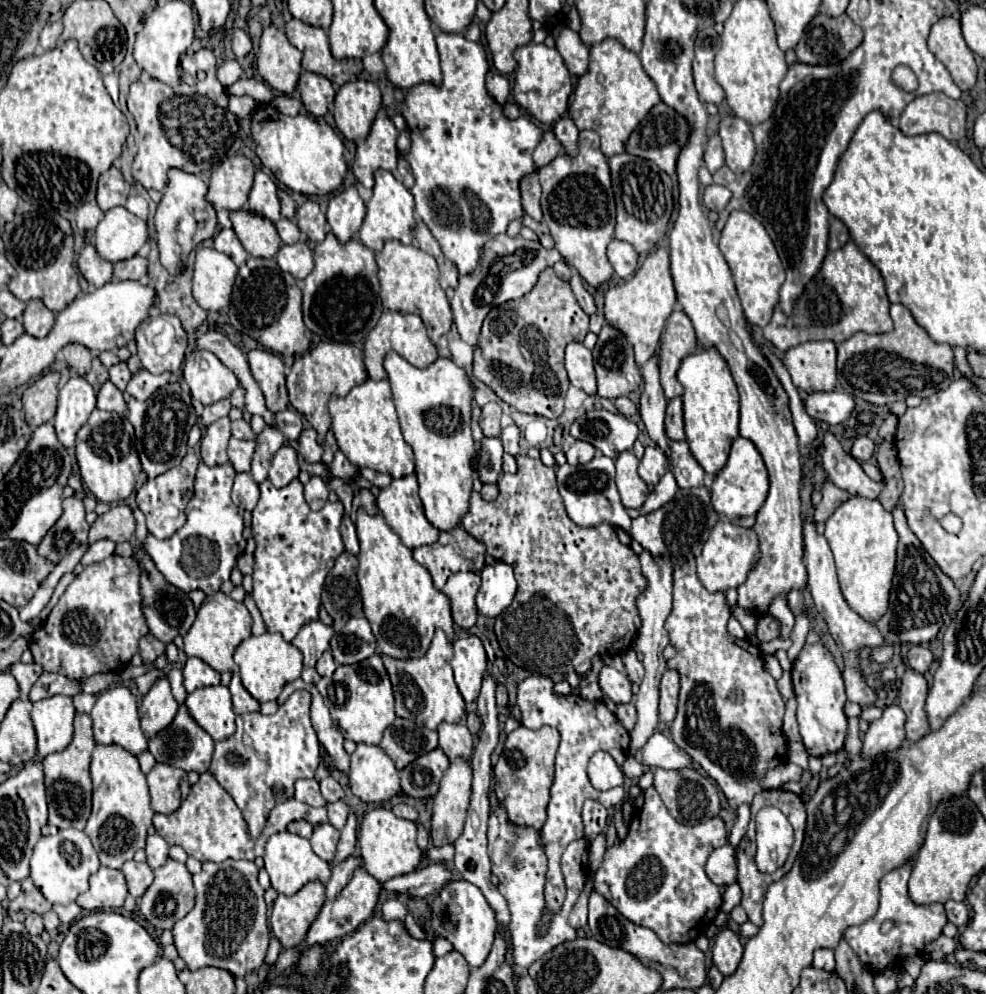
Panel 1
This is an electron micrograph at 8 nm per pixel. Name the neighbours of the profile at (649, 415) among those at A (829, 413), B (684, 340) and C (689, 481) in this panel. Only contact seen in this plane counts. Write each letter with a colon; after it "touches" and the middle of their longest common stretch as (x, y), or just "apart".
A: apart
B: touches (658, 379)
C: touches (669, 449)

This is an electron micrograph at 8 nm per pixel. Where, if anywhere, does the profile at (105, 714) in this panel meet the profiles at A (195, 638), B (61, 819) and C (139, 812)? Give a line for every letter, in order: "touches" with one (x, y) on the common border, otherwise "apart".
A: apart
B: touches (92, 729)
C: touches (120, 745)

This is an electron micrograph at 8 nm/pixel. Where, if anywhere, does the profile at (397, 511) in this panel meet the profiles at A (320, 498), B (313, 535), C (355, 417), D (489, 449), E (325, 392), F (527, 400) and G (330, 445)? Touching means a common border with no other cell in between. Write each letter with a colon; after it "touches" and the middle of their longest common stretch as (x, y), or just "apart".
A: apart
B: apart
C: touches (403, 475)
D: apart
E: apart
F: apart
G: apart

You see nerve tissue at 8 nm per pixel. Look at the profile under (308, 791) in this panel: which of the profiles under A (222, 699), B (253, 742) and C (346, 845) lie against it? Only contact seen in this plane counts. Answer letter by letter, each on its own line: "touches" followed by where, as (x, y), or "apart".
A: apart
B: touches (296, 780)
C: apart

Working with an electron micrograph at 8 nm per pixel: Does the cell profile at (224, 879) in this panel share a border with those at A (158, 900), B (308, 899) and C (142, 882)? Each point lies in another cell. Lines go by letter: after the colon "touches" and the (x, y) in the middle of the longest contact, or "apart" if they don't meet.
A: touches (193, 905)
B: touches (268, 921)
C: apart

